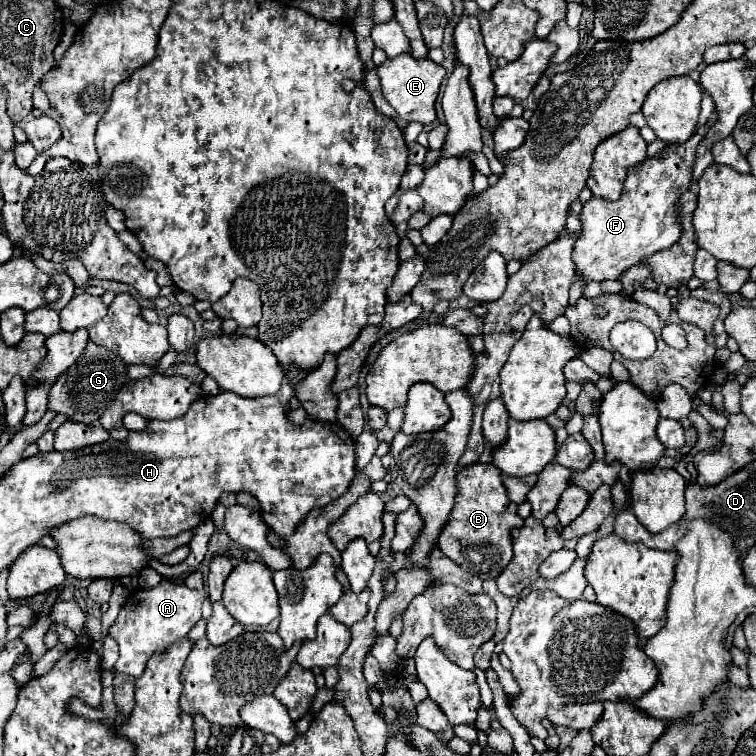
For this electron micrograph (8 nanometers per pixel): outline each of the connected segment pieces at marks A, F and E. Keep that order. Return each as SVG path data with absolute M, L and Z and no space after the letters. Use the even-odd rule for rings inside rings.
M164 580L148 590L132 592L132 598L122 606L118 618L108 628L108 636L112 636L120 646L120 658L114 664L114 672L138 678L152 654L162 652L166 646L184 638L202 618L200 608L204 600L206 590L190 590L184 584L172 584L170 580Z
M716 110L710 120L696 130L684 144L668 144L658 156L646 158L642 164L628 168L622 196L616 202L592 196L580 214L582 234L574 246L572 260L578 260L576 270L584 280L616 280L620 274L646 256L670 248L680 238L680 224L676 222L676 202L682 192L690 188L690 170L698 142L716 122Z
M400 54L396 58L388 58L376 68L382 84L382 96L386 102L398 112L400 118L406 122L420 122L420 124L432 124L436 122L434 102L442 84L442 78L446 76L446 70L438 64L434 64L430 58L414 60L410 54Z

